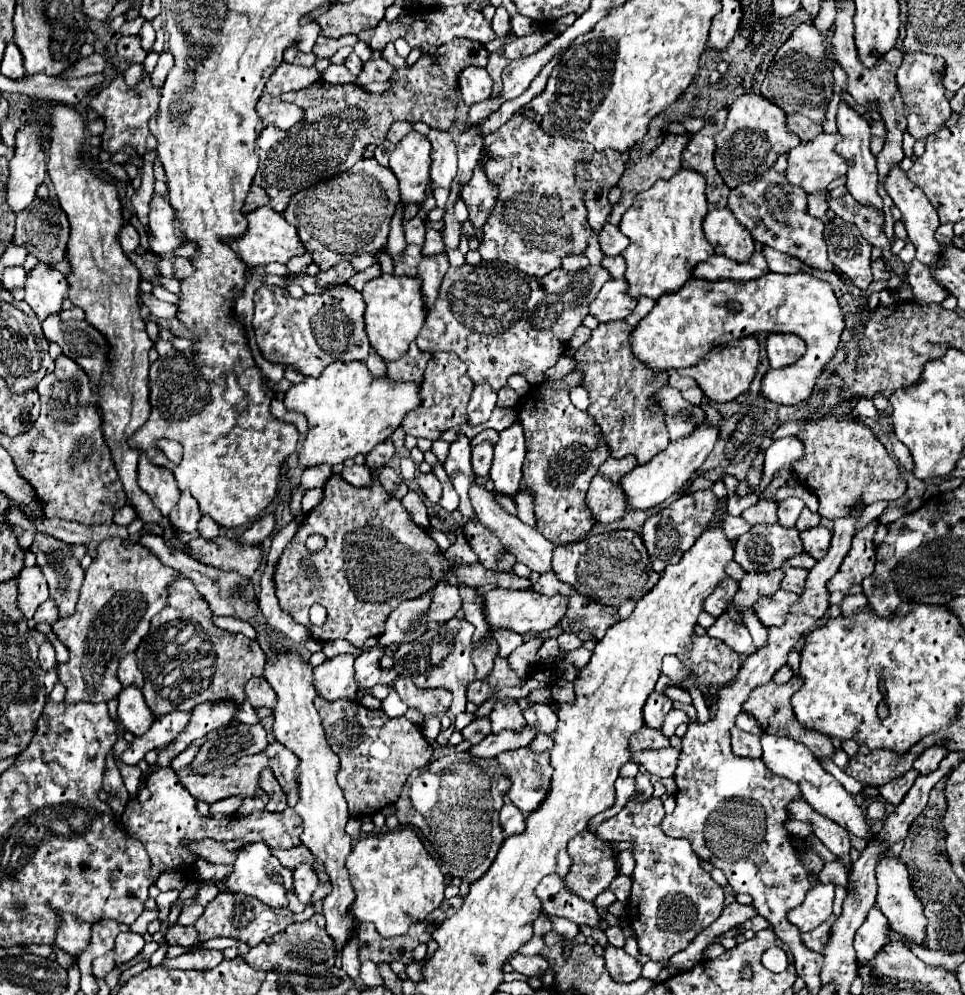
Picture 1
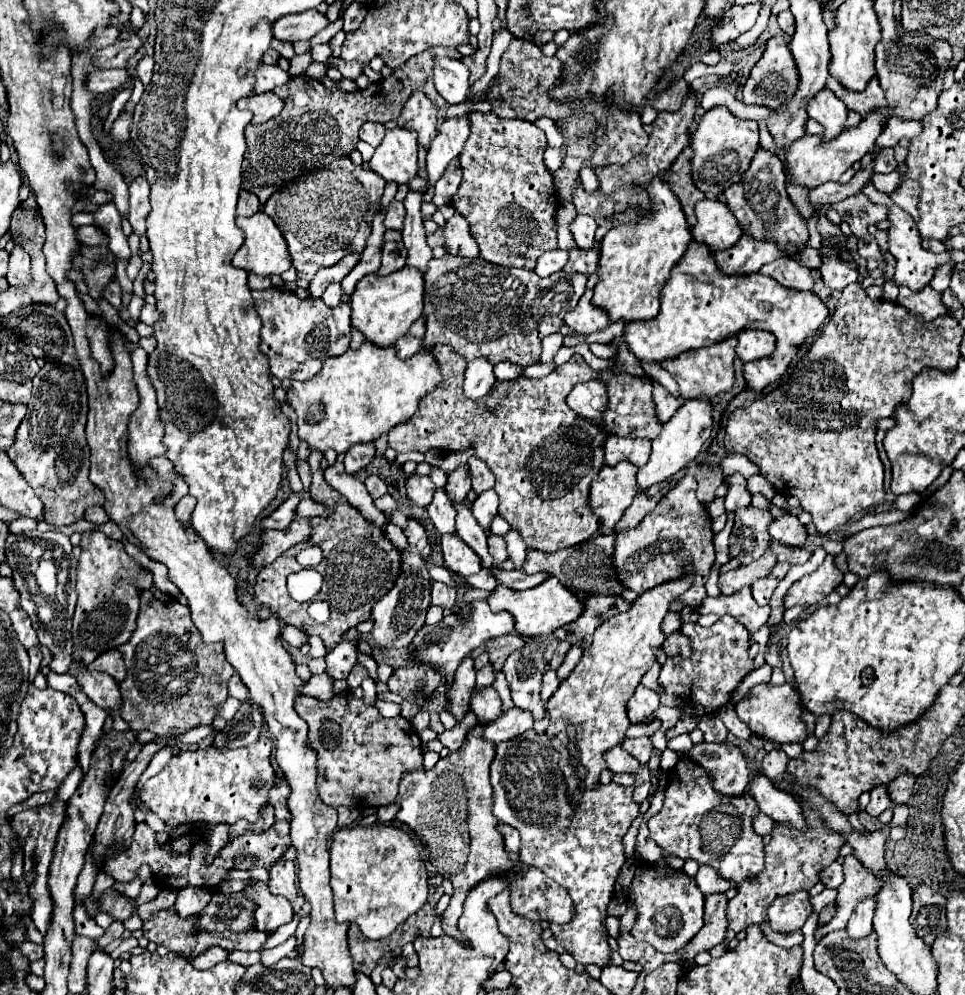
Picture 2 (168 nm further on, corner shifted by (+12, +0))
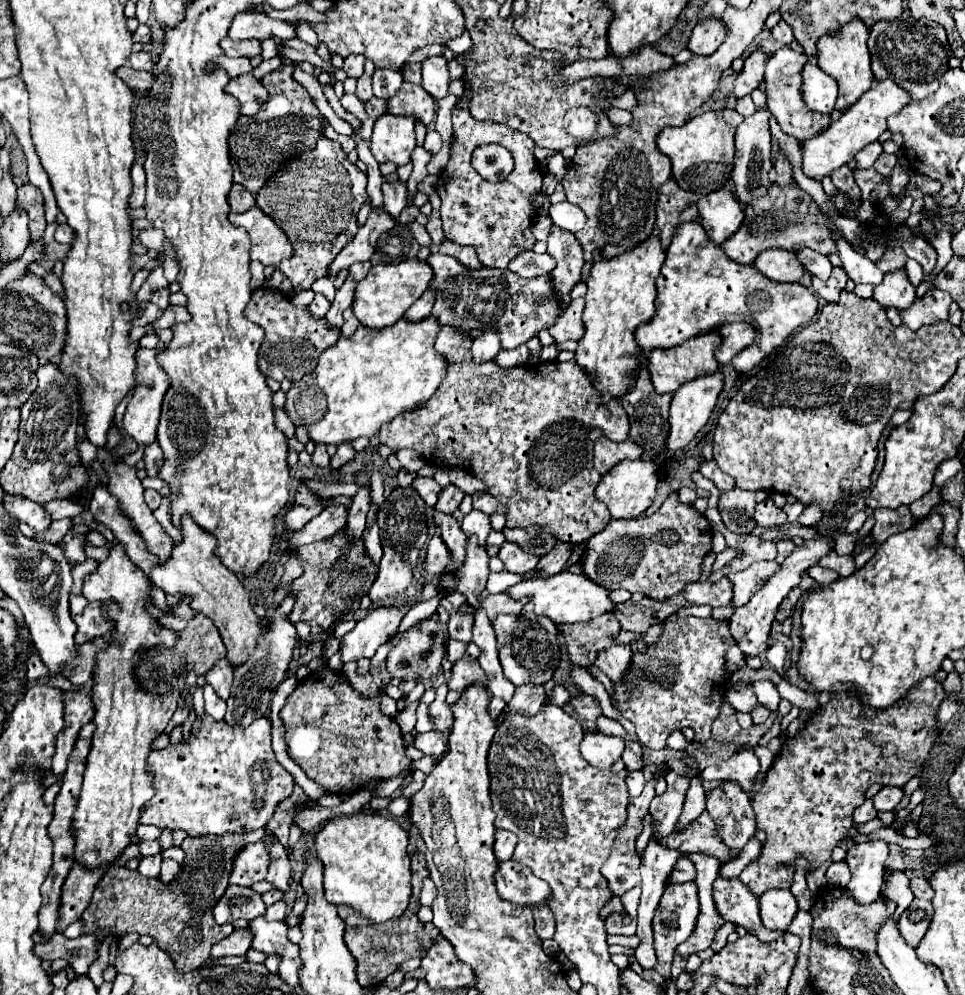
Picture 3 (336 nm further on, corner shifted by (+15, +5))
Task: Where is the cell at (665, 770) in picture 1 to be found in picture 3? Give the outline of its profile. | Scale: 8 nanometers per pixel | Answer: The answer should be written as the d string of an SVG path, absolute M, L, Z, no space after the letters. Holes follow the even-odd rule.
M586 733L580 743L582 757L598 767L598 769L610 769L614 761L622 757L624 751L624 739L622 737L608 737L604 733Z

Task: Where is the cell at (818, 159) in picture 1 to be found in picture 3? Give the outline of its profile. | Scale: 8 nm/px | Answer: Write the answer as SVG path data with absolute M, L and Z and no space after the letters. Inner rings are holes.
M894 81L874 83L870 91L866 91L838 121L830 123L830 127L822 129L818 135L802 141L802 171L810 179L822 179L830 175L834 169L842 167L850 159L856 157L860 149L878 141L878 137L886 131L886 119L892 113L898 113L904 105L910 103L908 91L900 89Z

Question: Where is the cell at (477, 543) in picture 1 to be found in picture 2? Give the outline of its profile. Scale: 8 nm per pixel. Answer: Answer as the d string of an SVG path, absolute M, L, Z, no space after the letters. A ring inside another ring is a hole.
M457 534L441 536L441 552L443 552L443 568L447 568L449 572L467 578L481 570L479 556Z

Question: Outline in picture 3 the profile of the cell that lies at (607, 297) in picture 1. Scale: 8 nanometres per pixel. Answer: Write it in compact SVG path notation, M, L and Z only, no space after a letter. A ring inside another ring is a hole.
M572 299L572 303L564 309L560 321L548 329L556 343L562 343L566 339L580 339L584 335L584 321L582 321L582 309L584 299Z

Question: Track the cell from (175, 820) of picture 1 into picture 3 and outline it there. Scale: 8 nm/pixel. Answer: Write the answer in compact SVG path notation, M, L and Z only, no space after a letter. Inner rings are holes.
M260 839L236 853L236 857L232 859L230 883L250 887L252 883L262 881L266 877L268 865L270 865L270 849Z

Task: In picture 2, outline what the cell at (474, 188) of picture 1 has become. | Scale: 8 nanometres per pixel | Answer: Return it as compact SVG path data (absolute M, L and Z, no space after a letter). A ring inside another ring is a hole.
M455 214L453 218L447 220L443 234L445 234L445 250L451 256L467 256L467 258L479 256L479 246L473 242L473 236L469 234L469 224L461 214Z

